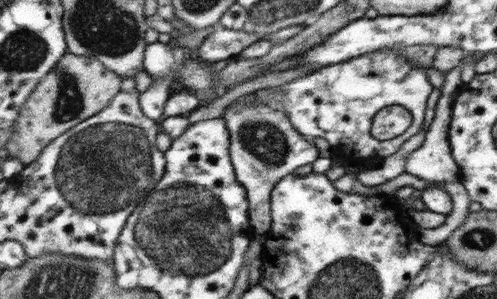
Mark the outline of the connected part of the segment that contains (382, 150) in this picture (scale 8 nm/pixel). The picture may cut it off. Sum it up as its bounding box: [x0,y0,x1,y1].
[273,46,433,162]

